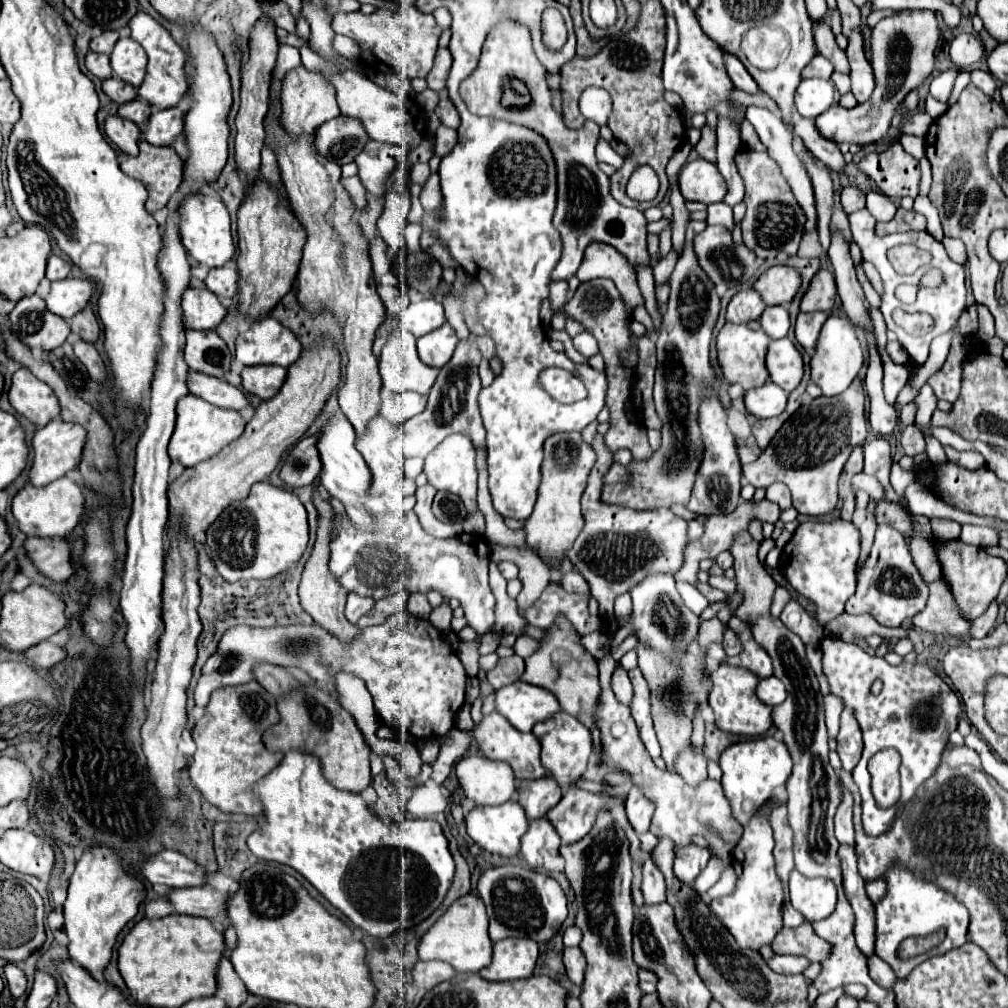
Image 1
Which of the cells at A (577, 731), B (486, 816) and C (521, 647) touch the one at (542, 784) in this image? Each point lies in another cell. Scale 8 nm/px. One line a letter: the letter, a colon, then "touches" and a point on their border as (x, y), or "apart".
A: touches (556, 782)
B: touches (522, 808)
C: apart

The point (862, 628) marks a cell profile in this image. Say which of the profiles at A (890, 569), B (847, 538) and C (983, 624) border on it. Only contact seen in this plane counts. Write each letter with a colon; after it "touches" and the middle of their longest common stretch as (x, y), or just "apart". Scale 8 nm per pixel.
A: touches (871, 615)
B: touches (833, 618)
C: apart

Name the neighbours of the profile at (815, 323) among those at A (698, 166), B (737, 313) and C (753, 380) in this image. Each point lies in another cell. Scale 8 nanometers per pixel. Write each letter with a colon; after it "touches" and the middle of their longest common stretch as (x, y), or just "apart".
A: apart
B: apart
C: apart

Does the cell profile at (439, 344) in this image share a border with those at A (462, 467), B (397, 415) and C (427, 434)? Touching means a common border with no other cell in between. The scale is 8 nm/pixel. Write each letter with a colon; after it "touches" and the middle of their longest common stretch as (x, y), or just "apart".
A: apart
B: apart
C: touches (451, 356)

